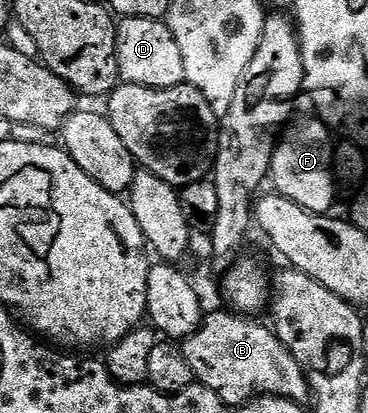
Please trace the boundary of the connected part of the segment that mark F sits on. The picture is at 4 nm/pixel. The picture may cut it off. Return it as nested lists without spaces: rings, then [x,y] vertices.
[[[299,117],[280,134],[269,168],[271,185],[273,181],[272,188],[291,199],[301,209],[325,215],[332,210],[329,208],[336,203],[337,197],[339,198],[337,178],[333,175],[335,141],[329,138],[330,126],[320,117]]]

